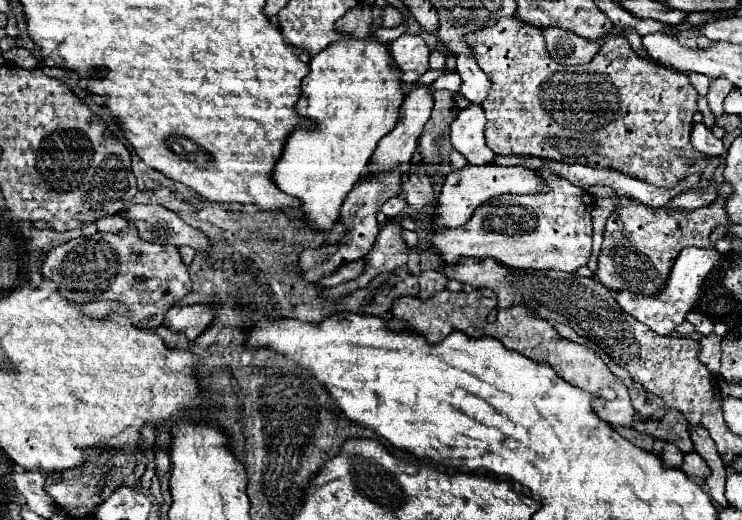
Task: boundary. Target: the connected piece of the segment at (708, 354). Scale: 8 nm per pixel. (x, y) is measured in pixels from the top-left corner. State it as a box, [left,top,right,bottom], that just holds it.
[700,335,722,375]

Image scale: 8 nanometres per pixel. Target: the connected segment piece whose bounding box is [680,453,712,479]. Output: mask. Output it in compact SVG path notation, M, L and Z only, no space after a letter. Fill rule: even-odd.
M688 453L686 457L684 457L684 463L682 463L682 467L680 467L686 475L698 475L698 477L708 477L708 473L712 473L710 469L708 469L708 465L696 455L696 453Z

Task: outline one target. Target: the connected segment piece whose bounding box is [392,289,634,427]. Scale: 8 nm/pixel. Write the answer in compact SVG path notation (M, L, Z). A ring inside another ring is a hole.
M444 289L444 291L436 293L434 297L430 297L428 301L424 301L420 297L404 295L394 301L392 315L402 319L410 329L424 333L428 337L428 341L434 341L434 343L438 343L452 331L464 331L470 337L490 335L490 337L500 339L508 349L514 349L530 359L550 363L554 367L554 371L574 387L580 387L588 393L600 391L602 387L610 387L616 391L616 399L606 401L606 399L596 397L594 399L596 415L600 415L600 419L612 423L614 427L618 427L618 425L634 427L634 407L632 407L632 401L628 395L628 387L620 377L616 377L608 369L608 365L598 357L596 351L588 349L586 345L560 337L558 331L548 321L542 321L542 317L536 317L536 313L528 313L528 309L524 309L522 305L512 305L512 309L500 309L496 293L492 293L490 289L474 289L470 293L466 293L466 291L454 293L454 291Z

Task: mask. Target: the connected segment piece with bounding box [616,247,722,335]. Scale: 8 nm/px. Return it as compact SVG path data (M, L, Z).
M697 247L684 248L678 255L672 273L668 277L666 287L656 297L640 297L638 293L630 291L618 291L616 301L618 305L632 317L636 317L640 323L648 325L658 335L672 335L676 333L676 327L686 319L686 313L700 301L704 285L708 277L712 275L714 267L720 261L720 253L716 249L701 249Z

